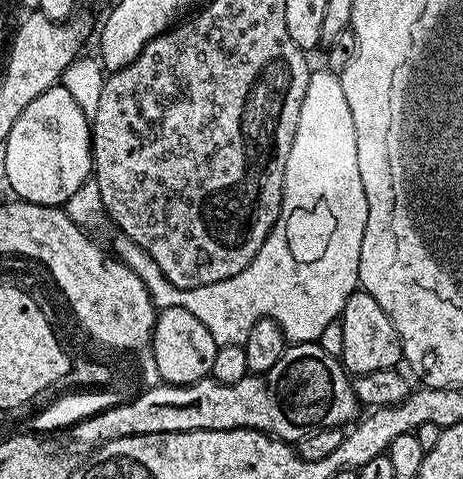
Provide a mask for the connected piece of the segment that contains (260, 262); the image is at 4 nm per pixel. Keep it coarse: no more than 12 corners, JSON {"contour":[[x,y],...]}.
{"contour":[[339,77],[307,84],[279,218],[245,271],[182,289],[110,250],[218,346],[318,342],[360,288],[367,200]]}

